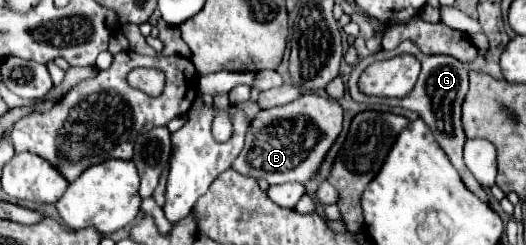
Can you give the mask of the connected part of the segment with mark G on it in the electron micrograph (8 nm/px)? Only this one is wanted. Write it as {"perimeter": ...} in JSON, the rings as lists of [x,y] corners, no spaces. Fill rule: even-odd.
{"perimeter":[[[405,40],[401,43],[396,50],[378,51],[370,57],[364,57],[350,73],[350,79],[348,79],[348,91],[352,95],[352,99],[356,103],[380,103],[380,105],[390,105],[390,107],[404,107],[404,109],[410,109],[410,111],[416,111],[418,117],[422,121],[426,121],[426,125],[432,129],[436,141],[440,143],[440,147],[446,151],[446,155],[450,157],[452,165],[456,167],[456,171],[460,173],[462,181],[470,187],[472,193],[476,193],[480,199],[488,201],[486,197],[486,191],[480,187],[480,183],[474,179],[474,175],[466,169],[464,161],[462,161],[462,147],[464,147],[464,129],[462,129],[462,123],[460,123],[460,105],[468,93],[468,69],[464,63],[460,63],[458,59],[450,57],[450,55],[426,55],[420,51],[420,47],[411,40]],[[402,53],[414,53],[420,63],[422,63],[422,73],[420,73],[420,79],[416,83],[416,87],[412,89],[410,95],[406,95],[404,99],[384,99],[384,97],[370,97],[370,95],[364,95],[358,91],[358,77],[360,77],[360,71],[364,71],[372,61],[378,61],[378,59],[391,59]]]}

